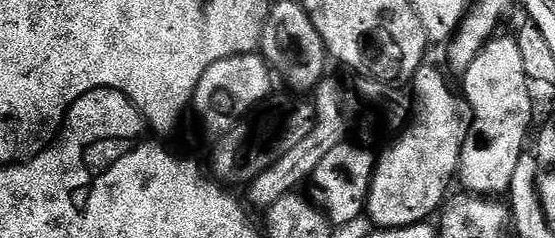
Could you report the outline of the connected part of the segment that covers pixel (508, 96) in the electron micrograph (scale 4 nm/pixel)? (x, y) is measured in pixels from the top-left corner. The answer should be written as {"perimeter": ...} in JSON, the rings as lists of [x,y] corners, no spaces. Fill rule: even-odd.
{"perimeter":[[[497,35],[493,37],[491,41],[488,41],[487,44],[484,45],[484,49],[474,59],[474,63],[470,63],[470,67],[463,70],[462,77],[464,77],[464,93],[462,89],[462,97],[466,102],[467,108],[470,110],[470,128],[468,130],[468,137],[464,140],[462,155],[460,156],[459,184],[464,184],[461,186],[463,186],[467,192],[477,195],[507,194],[510,181],[514,179],[514,171],[518,167],[518,159],[522,159],[522,155],[526,151],[527,145],[524,144],[528,141],[528,132],[532,129],[532,89],[534,90],[533,82],[529,81],[526,75],[526,66],[522,63],[522,50],[518,47],[515,36],[508,35],[508,37],[503,37],[503,35]]]}

